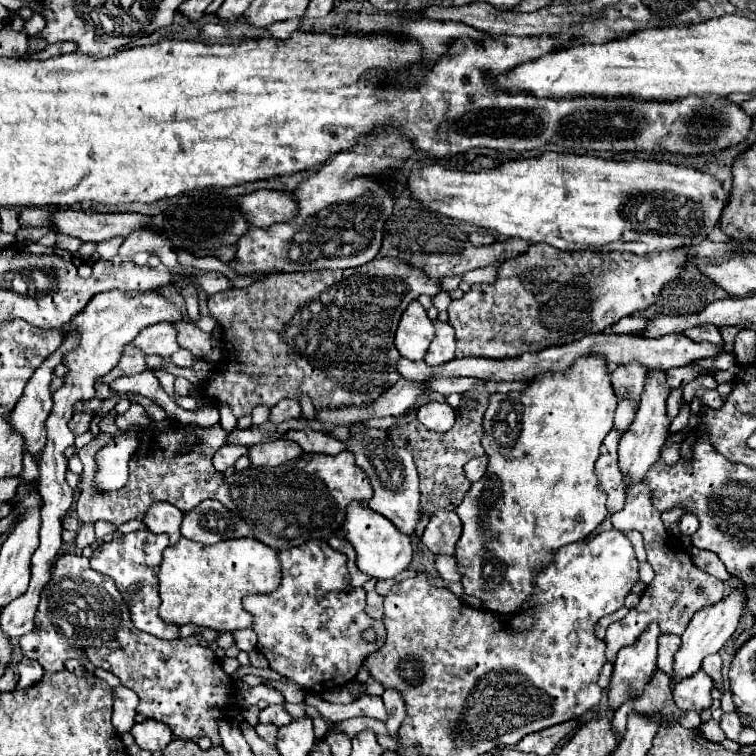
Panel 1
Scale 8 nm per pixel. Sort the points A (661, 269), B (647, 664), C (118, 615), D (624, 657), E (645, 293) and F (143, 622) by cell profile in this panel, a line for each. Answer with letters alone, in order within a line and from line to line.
A E
B D
C
F

